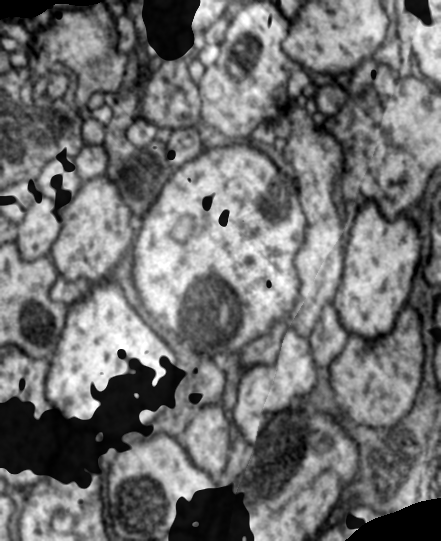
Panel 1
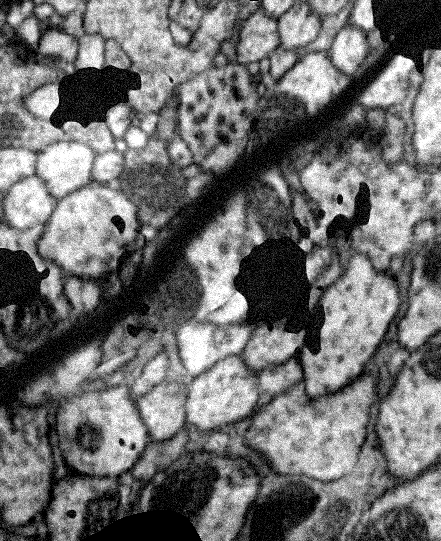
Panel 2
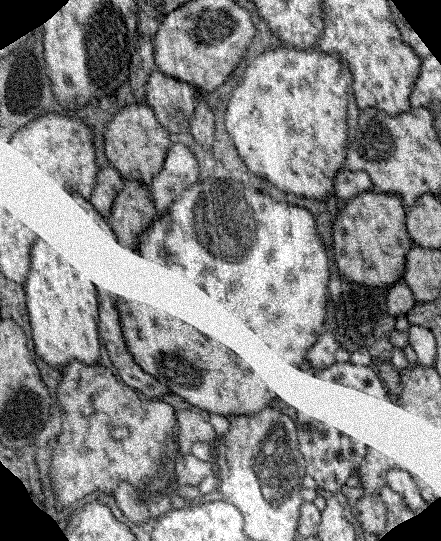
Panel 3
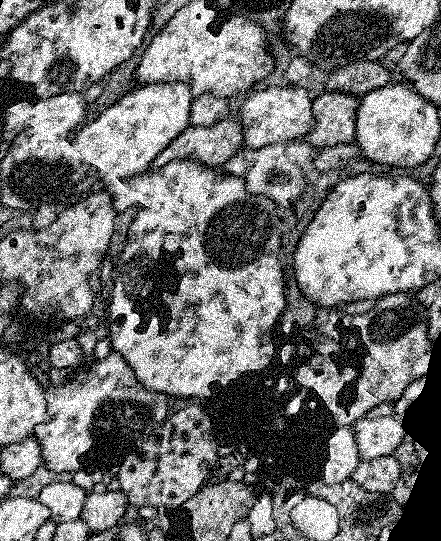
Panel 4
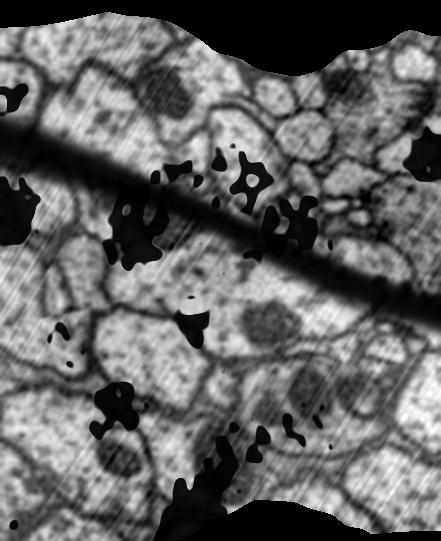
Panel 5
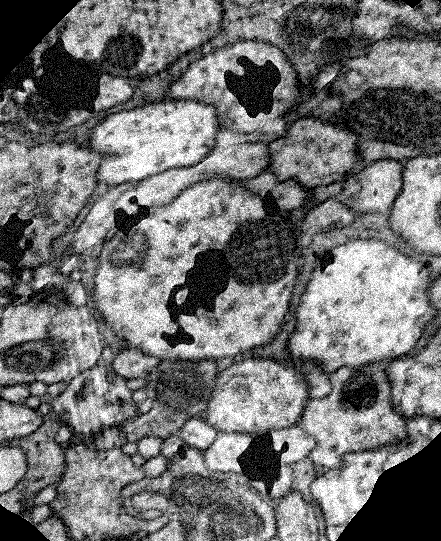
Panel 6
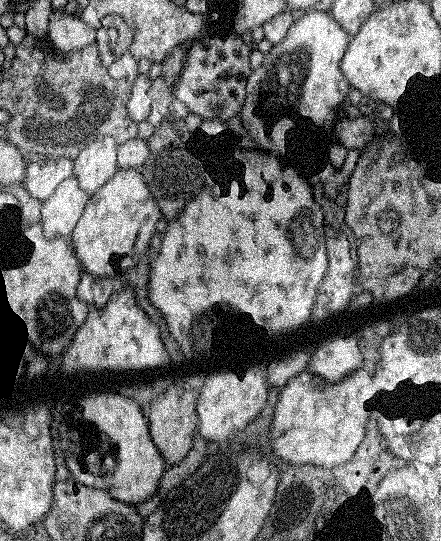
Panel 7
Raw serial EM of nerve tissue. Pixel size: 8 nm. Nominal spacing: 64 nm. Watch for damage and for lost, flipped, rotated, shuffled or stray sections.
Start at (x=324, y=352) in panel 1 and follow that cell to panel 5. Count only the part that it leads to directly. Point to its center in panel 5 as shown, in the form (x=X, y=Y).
(x=55, y=301)

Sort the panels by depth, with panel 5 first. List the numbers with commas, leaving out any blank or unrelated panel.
5, 4, 2, 3, 7, 6, 1

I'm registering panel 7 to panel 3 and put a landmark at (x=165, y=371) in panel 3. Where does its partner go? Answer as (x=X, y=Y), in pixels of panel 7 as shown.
(x=317, y=252)

